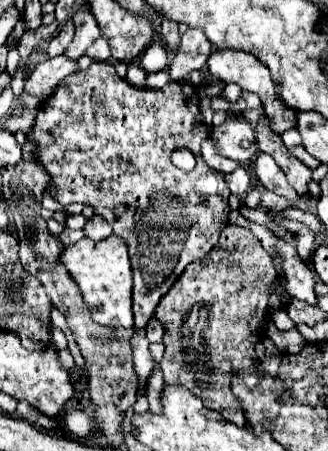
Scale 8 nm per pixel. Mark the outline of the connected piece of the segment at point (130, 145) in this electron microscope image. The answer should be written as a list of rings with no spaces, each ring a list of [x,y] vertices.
[[[92,61],[92,65],[86,71],[68,75],[58,85],[56,93],[52,93],[52,97],[40,107],[36,115],[36,123],[28,135],[28,139],[40,137],[38,161],[50,173],[58,189],[56,201],[64,207],[70,203],[82,203],[92,207],[96,215],[104,217],[112,225],[114,235],[122,237],[128,245],[128,255],[134,273],[132,309],[134,309],[134,331],[136,331],[130,343],[134,347],[132,351],[134,369],[136,375],[140,377],[138,395],[144,393],[144,385],[156,365],[148,351],[150,343],[144,333],[146,323],[154,315],[160,297],[172,287],[172,283],[180,277],[186,265],[206,257],[208,251],[218,241],[222,229],[228,225],[230,189],[224,181],[224,173],[206,165],[206,185],[204,185],[204,173],[200,167],[194,167],[194,171],[184,173],[170,161],[170,153],[178,147],[188,147],[194,151],[194,155],[200,153],[200,145],[206,139],[208,127],[204,125],[198,127],[198,123],[192,123],[192,119],[202,119],[198,111],[198,91],[192,83],[172,81],[162,89],[142,91],[128,85],[122,77],[118,77],[114,65]]]

